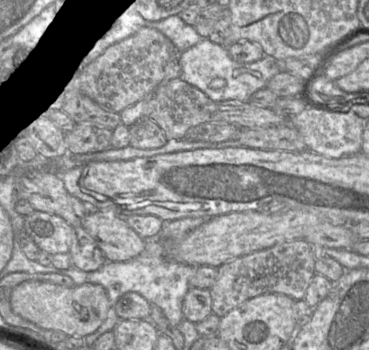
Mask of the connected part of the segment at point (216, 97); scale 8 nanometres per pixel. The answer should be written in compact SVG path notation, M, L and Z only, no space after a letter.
M203 38L191 48L179 53L181 79L197 87L212 101L238 100L248 102L251 95L265 88L272 77L282 72L281 63L270 56L256 62L239 63L234 61L227 48Z

